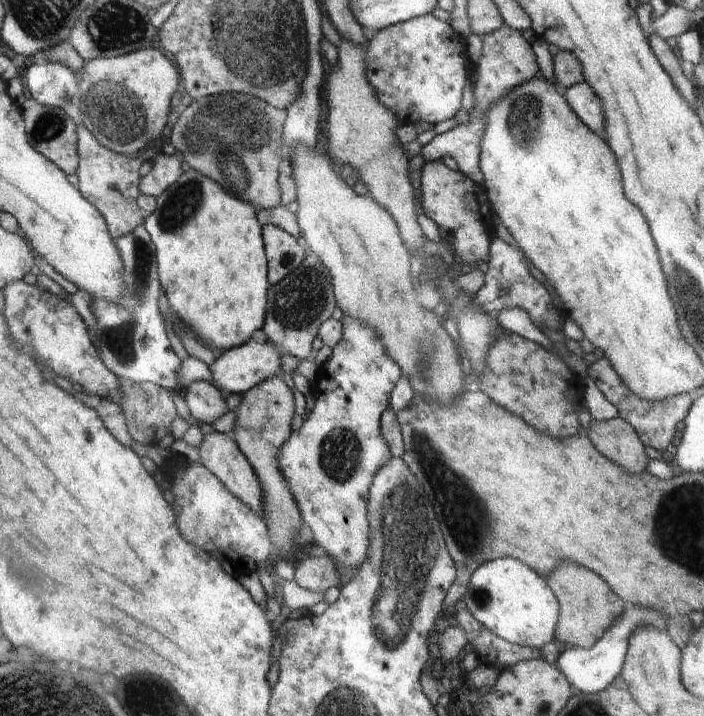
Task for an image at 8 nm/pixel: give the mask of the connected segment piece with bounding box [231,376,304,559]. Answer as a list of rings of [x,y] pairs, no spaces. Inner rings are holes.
[[[280,376],[266,379],[243,394],[236,412],[238,418],[231,435],[261,482],[267,510],[266,526],[273,542],[274,556],[290,559],[292,552],[297,550],[296,536],[304,528],[304,522],[294,495],[278,468],[277,454],[293,431],[292,418],[296,412],[292,391]]]

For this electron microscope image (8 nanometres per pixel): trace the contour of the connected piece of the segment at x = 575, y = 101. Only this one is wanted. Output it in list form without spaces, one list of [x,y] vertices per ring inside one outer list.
[[[580,82],[572,88],[568,88],[564,92],[564,98],[566,98],[568,106],[578,114],[578,118],[582,122],[586,122],[586,126],[590,126],[590,130],[602,130],[602,126],[604,126],[602,106],[598,102],[598,96],[590,90],[590,86],[586,82]]]

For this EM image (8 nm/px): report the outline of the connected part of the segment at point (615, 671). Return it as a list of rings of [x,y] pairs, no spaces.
[[[626,604],[625,611],[619,619],[608,629],[594,646],[590,648],[567,646],[561,650],[561,653],[555,663],[558,670],[562,672],[563,677],[570,683],[575,692],[596,693],[603,691],[609,684],[621,674],[624,656],[627,653],[629,645],[629,636],[638,627],[652,625],[657,627],[654,618],[658,618],[658,612],[652,610],[642,610],[632,605]]]

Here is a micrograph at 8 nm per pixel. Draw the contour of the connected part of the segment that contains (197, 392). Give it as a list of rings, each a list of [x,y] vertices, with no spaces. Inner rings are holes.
[[[194,381],[184,390],[183,399],[200,425],[212,425],[227,412],[224,393],[207,381]]]

